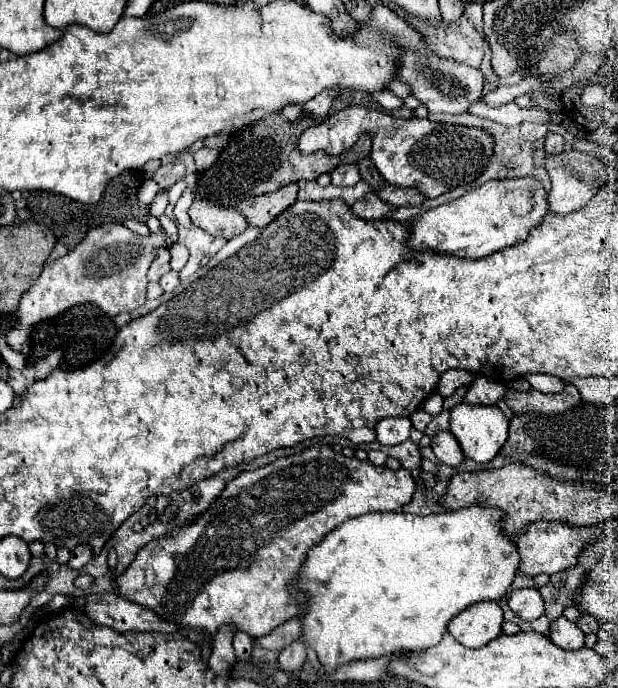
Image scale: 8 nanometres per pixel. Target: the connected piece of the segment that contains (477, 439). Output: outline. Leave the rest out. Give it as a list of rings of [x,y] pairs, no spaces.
[[[463,404],[463,406],[451,408],[449,430],[455,434],[461,450],[467,458],[471,458],[479,464],[485,464],[485,462],[491,462],[497,456],[497,452],[501,450],[501,446],[505,444],[507,432],[509,432],[509,420],[497,406]]]

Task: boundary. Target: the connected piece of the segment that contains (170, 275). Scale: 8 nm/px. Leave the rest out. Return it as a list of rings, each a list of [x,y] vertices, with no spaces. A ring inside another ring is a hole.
[[[167,272],[163,278],[161,278],[161,288],[165,290],[165,292],[173,292],[175,290],[175,286],[179,284],[179,272]]]

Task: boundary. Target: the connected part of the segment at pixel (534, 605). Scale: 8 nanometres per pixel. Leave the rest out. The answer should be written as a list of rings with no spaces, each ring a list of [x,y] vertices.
[[[521,588],[509,592],[507,606],[521,620],[537,620],[543,614],[543,598],[535,588]]]

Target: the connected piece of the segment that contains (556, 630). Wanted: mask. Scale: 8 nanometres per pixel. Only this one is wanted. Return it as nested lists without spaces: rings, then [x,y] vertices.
[[[559,616],[551,622],[551,642],[555,642],[563,650],[577,650],[583,646],[585,634],[577,630],[575,622],[569,622],[565,616]]]

